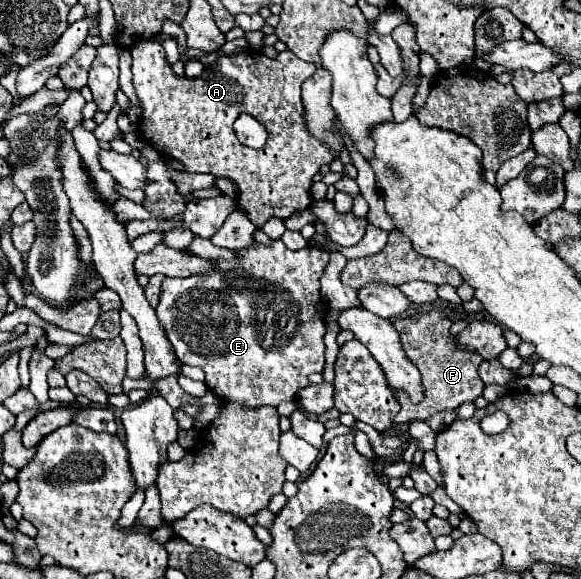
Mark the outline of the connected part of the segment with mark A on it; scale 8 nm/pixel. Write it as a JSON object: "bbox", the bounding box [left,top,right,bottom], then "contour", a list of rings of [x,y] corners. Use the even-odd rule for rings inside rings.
{"bbox":[131,39,333,227],"contour":[[[157,39],[131,45],[131,55],[133,87],[143,109],[137,131],[163,157],[177,159],[189,173],[213,173],[215,177],[227,177],[235,181],[239,187],[237,205],[257,227],[261,227],[269,217],[279,217],[285,221],[291,213],[303,211],[313,203],[313,175],[319,171],[321,165],[333,161],[333,151],[323,141],[317,141],[317,137],[313,137],[305,125],[301,85],[317,71],[313,63],[301,61],[289,51],[279,53],[275,59],[269,59],[259,51],[243,51],[237,55],[219,57],[213,65],[205,67],[199,77],[189,79],[185,75],[179,77],[173,73],[171,65],[165,59],[165,51]],[[239,113],[249,113],[267,127],[269,139],[263,149],[249,149],[237,141],[233,123]]]}

